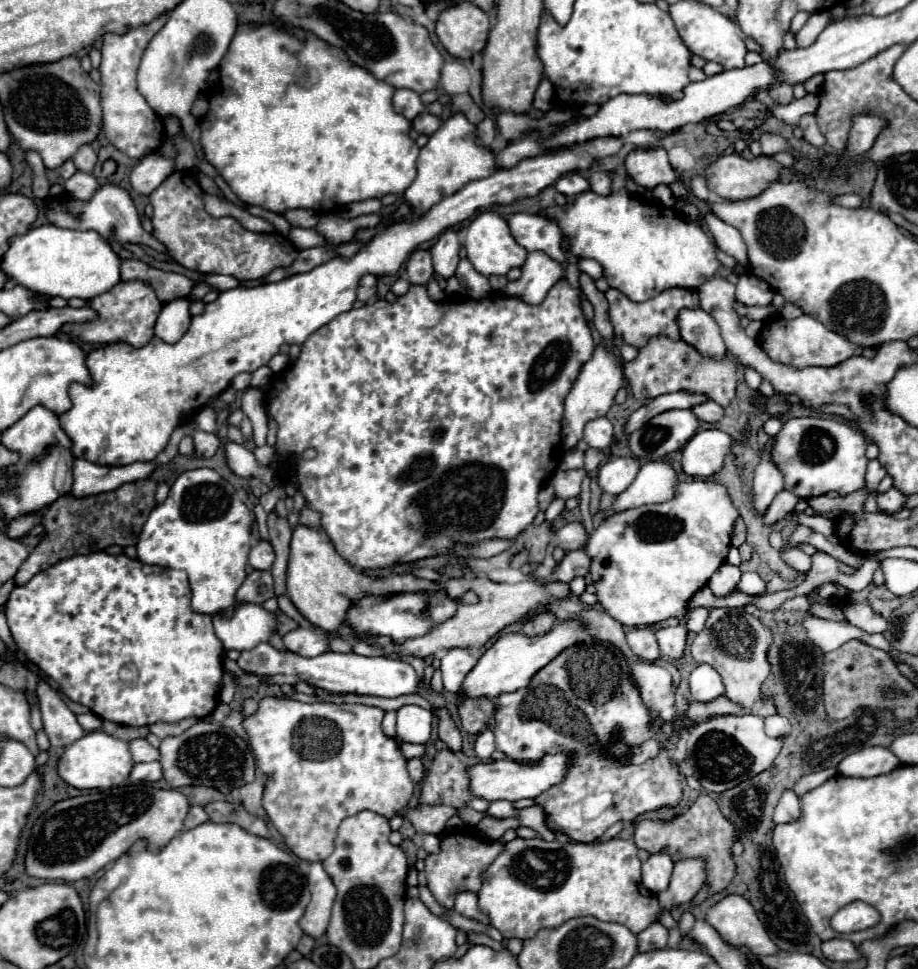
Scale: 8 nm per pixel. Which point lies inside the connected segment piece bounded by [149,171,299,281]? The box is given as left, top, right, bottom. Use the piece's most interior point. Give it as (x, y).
(202, 243)

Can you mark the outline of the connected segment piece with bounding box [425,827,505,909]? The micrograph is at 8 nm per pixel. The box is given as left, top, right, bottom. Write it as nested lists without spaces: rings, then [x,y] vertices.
[[[463,827],[461,831],[449,831],[439,837],[439,853],[427,855],[425,859],[425,875],[427,875],[427,887],[435,895],[435,899],[443,907],[453,907],[455,895],[461,891],[471,891],[471,889],[481,889],[481,875],[489,863],[505,849],[505,841],[501,839],[483,839],[475,833],[471,827]]]

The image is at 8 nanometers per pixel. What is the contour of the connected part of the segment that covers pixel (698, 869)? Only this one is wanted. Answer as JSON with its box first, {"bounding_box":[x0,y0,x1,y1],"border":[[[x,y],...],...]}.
{"bounding_box":[659,859,705,909],"border":[[[681,859],[675,863],[669,889],[659,897],[661,907],[669,909],[675,903],[685,903],[695,897],[695,893],[705,883],[705,859]]]}

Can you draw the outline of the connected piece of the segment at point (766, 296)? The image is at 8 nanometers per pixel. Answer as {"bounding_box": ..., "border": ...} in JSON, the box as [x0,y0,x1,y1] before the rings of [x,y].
{"bounding_box":[735,273,773,305],"border":[[[743,273],[739,275],[735,299],[743,305],[769,305],[773,299],[773,289],[763,279]]]}

